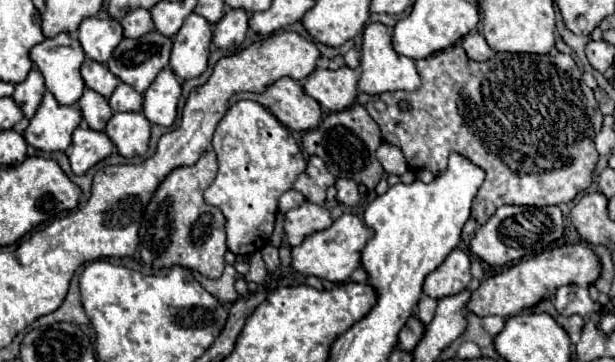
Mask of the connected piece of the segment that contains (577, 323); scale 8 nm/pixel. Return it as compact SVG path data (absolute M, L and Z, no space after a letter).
M571 316L571 318L565 320L563 326L565 326L565 330L567 330L571 342L577 344L579 338L581 338L581 330L583 330L583 326L585 326L585 320L583 320L581 316Z

